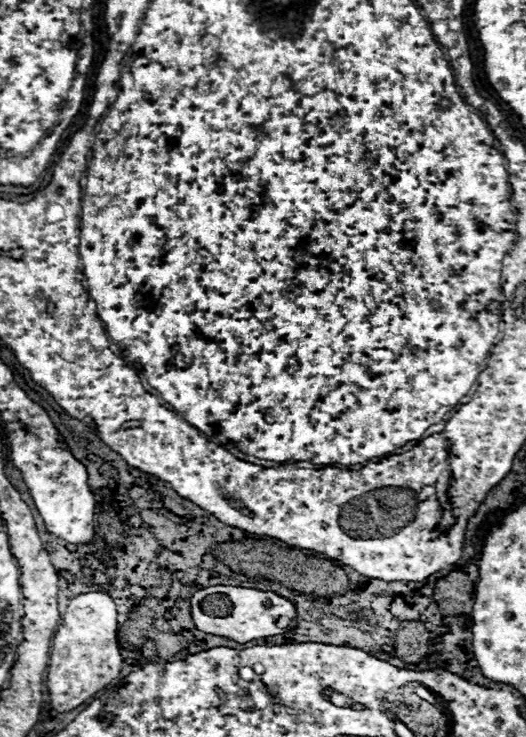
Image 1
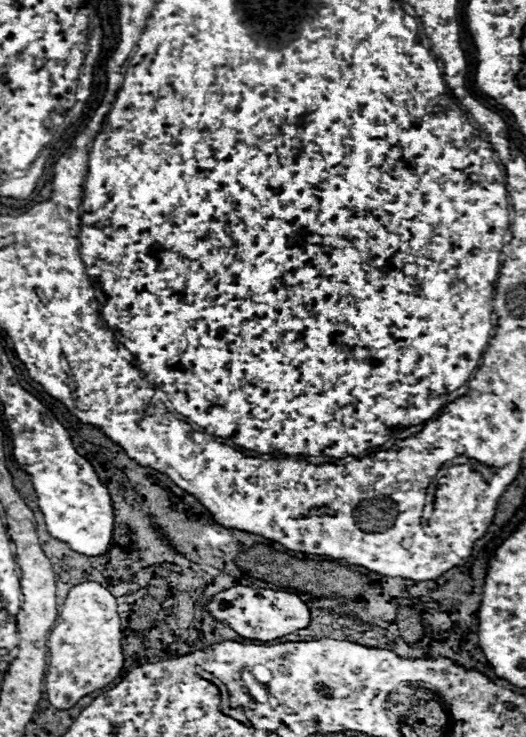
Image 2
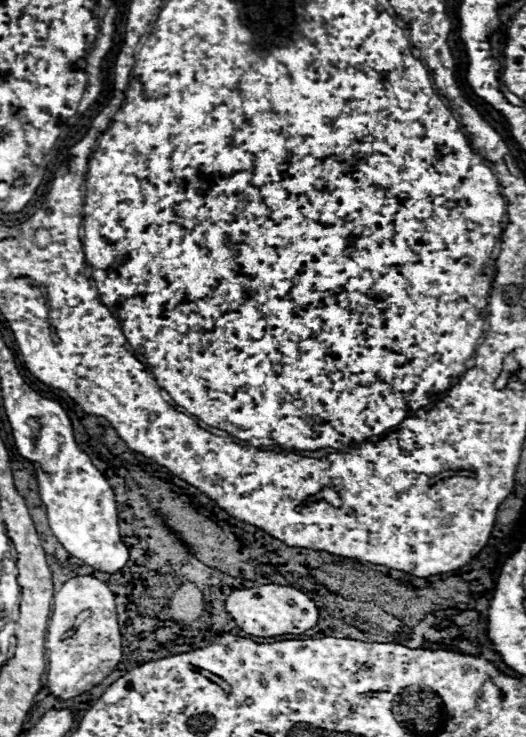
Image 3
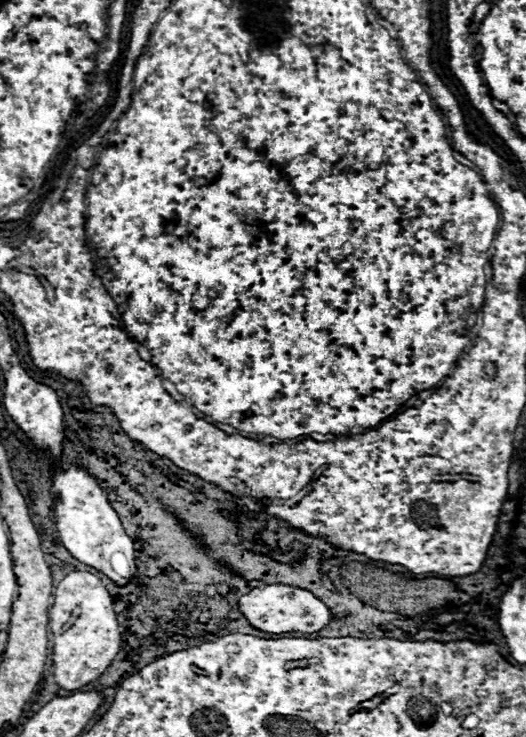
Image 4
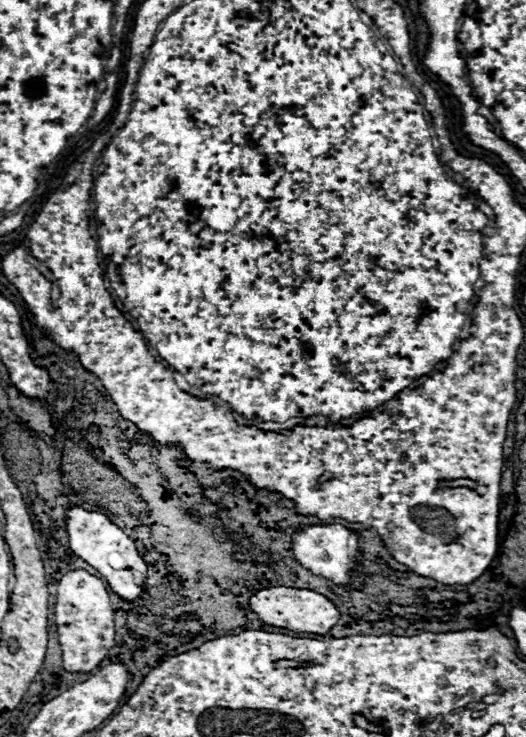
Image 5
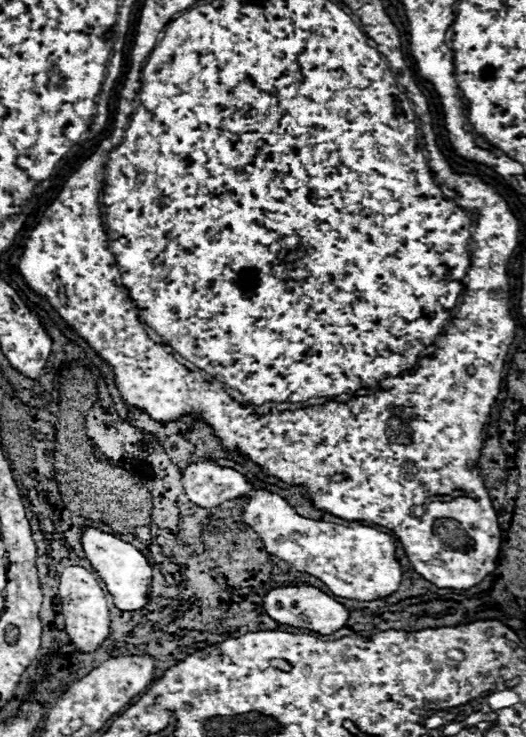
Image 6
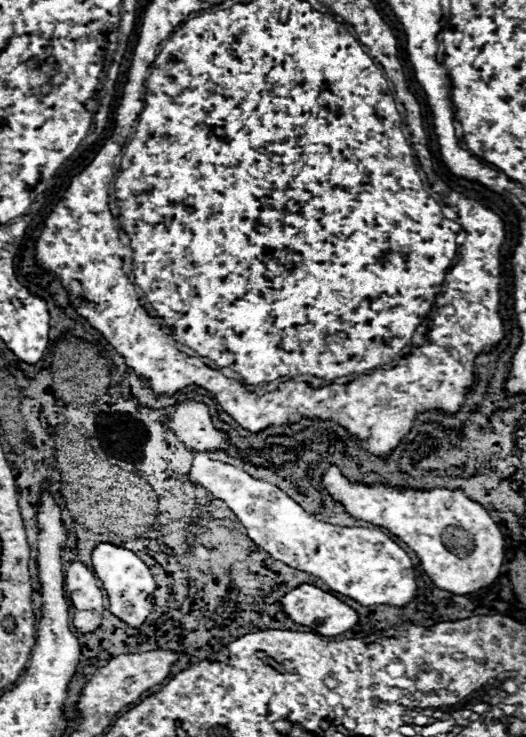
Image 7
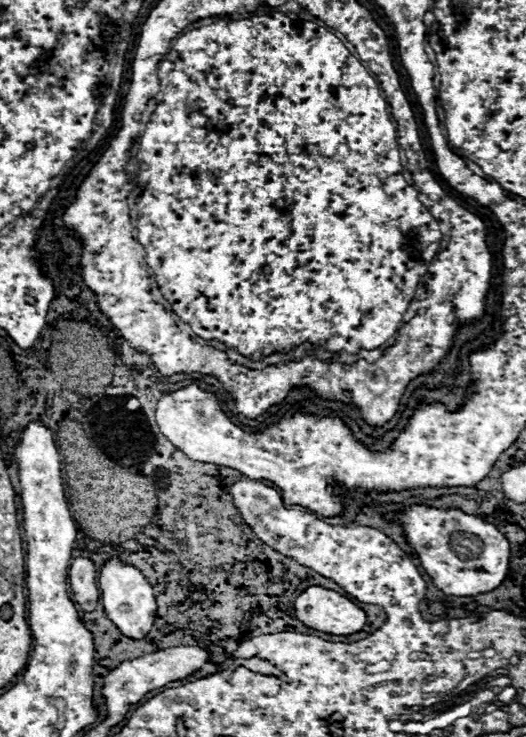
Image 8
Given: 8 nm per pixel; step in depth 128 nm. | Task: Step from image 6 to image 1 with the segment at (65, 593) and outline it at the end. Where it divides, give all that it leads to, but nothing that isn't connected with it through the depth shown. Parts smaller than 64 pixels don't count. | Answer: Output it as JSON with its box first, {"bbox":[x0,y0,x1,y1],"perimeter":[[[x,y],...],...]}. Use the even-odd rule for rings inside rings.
{"bbox":[48,592,122,712],"perimeter":[[[88,592],[70,600],[62,622],[52,638],[52,652],[48,664],[50,704],[58,712],[68,712],[84,704],[120,674],[122,656],[116,632],[116,606],[108,594]]]}

